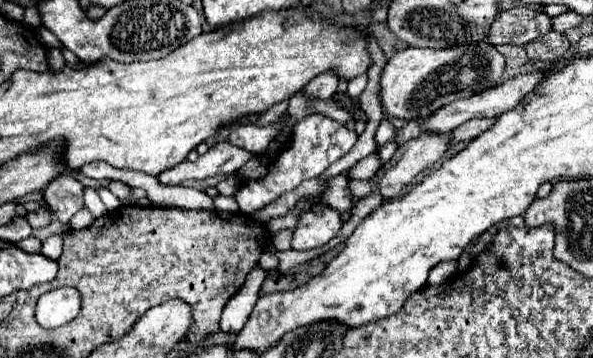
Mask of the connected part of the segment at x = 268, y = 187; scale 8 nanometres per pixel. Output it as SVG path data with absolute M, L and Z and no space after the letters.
M312 114L308 118L304 118L302 122L298 122L294 126L294 134L292 134L292 144L288 144L268 166L268 174L264 180L260 182L248 182L242 184L236 192L236 200L238 206L244 214L252 214L254 210L264 208L266 204L274 202L278 196L282 196L284 192L294 190L300 182L320 176L330 164L334 164L336 160L340 160L342 156L346 156L350 152L350 148L354 148L358 140L358 134L354 130L348 130L344 124L326 118L322 114Z

